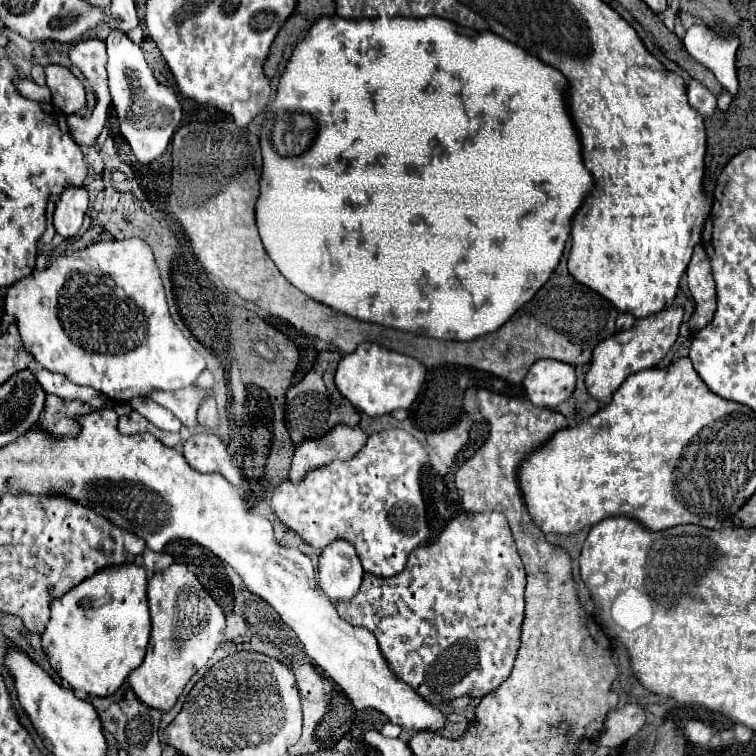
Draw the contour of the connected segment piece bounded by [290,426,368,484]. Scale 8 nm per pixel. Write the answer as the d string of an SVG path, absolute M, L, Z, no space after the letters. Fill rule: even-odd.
M336 426L322 440L306 440L296 446L290 470L290 482L300 484L306 474L332 460L352 460L366 444L368 434L354 426Z

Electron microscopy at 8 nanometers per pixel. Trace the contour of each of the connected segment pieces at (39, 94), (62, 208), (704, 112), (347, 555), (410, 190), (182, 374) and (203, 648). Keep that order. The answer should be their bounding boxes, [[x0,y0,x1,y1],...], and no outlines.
[[15,78,51,103],[54,188,88,238],[688,80,716,118],[318,540,364,600],[256,16,594,340],[4,238,206,402],[128,564,226,712]]

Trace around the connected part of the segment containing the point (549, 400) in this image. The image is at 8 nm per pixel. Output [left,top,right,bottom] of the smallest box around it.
[524,360,576,408]

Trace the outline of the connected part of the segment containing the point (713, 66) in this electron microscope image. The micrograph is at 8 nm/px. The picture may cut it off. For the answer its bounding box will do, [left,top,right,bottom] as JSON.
[684,24,738,98]

